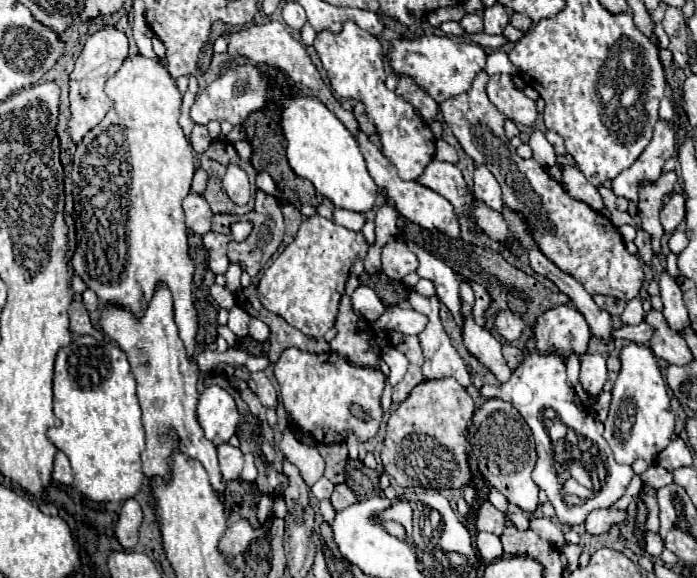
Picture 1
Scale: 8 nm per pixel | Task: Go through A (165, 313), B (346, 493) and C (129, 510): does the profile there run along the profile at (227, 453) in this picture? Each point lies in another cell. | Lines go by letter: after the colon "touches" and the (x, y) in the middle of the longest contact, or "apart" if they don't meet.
A: touches (219, 466)
B: apart
C: apart

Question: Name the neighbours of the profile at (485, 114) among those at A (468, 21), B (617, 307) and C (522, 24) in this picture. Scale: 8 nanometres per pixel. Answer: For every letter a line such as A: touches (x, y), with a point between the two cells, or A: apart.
A: apart
B: touches (610, 296)
C: apart

